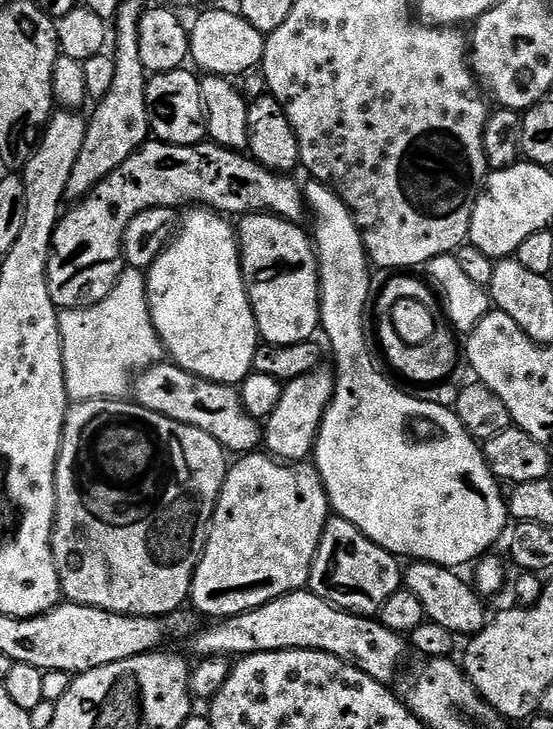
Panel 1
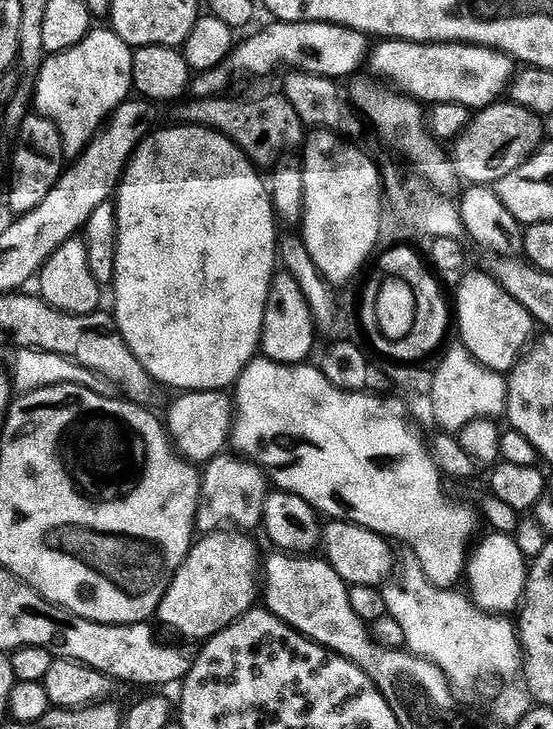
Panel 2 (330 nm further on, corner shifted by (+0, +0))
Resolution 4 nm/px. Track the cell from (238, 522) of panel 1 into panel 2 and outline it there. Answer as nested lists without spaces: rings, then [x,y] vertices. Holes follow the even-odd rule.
[[[208,534],[197,539],[188,550],[188,557],[172,578],[172,584],[160,603],[158,620],[161,620],[172,632],[185,636],[188,640],[206,642],[216,636],[223,628],[228,628],[239,620],[245,612],[253,607],[252,599],[258,596],[258,560],[256,564],[256,548],[241,535]]]

